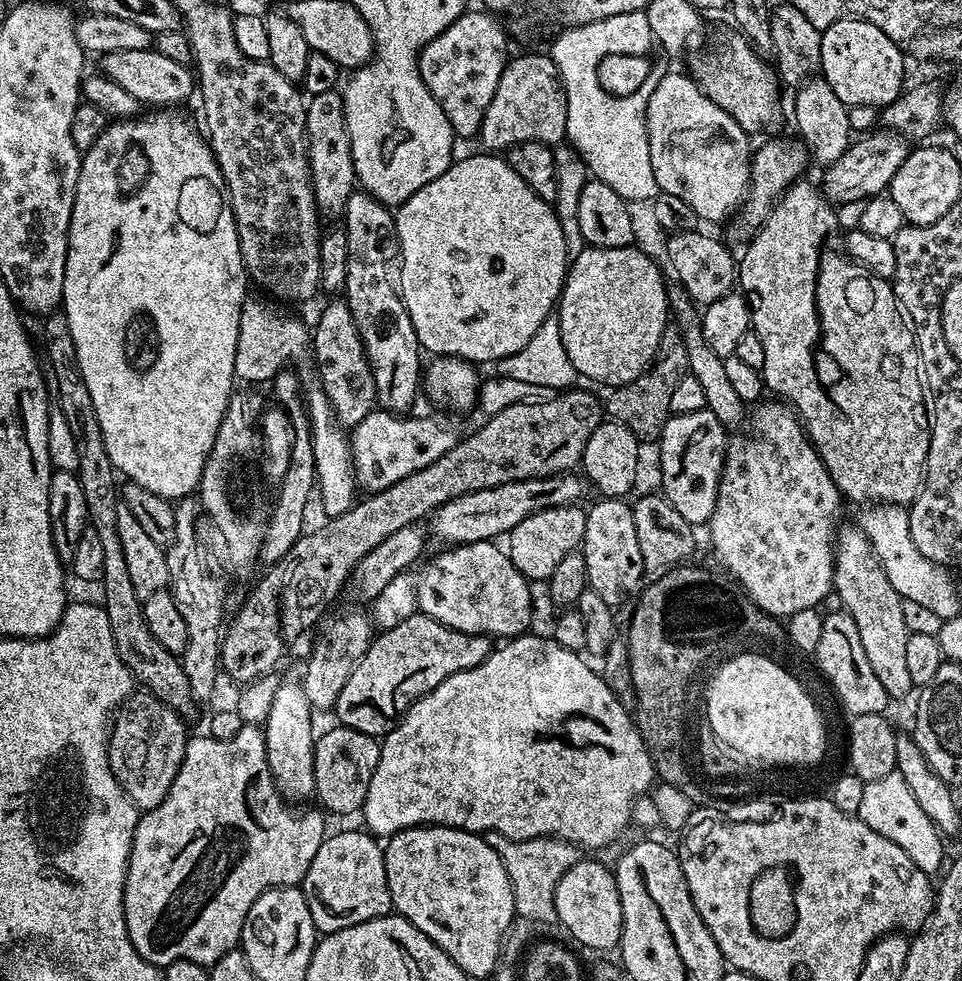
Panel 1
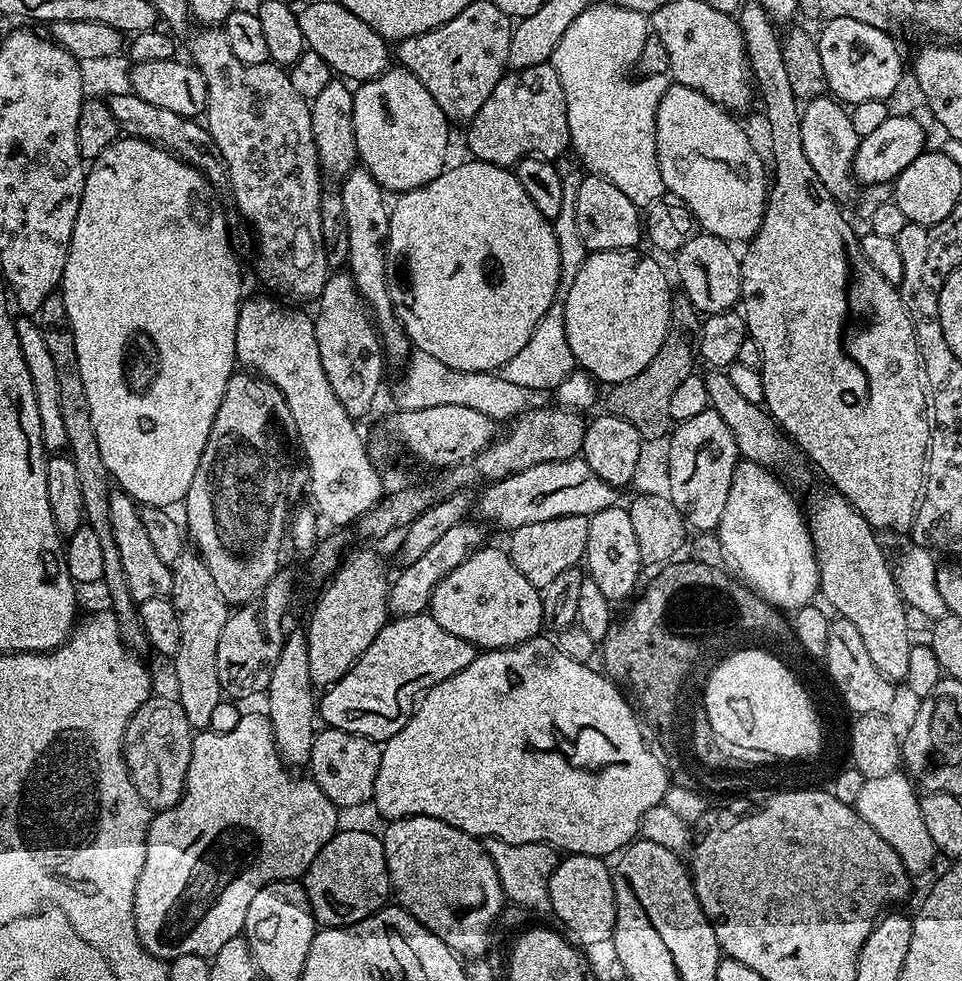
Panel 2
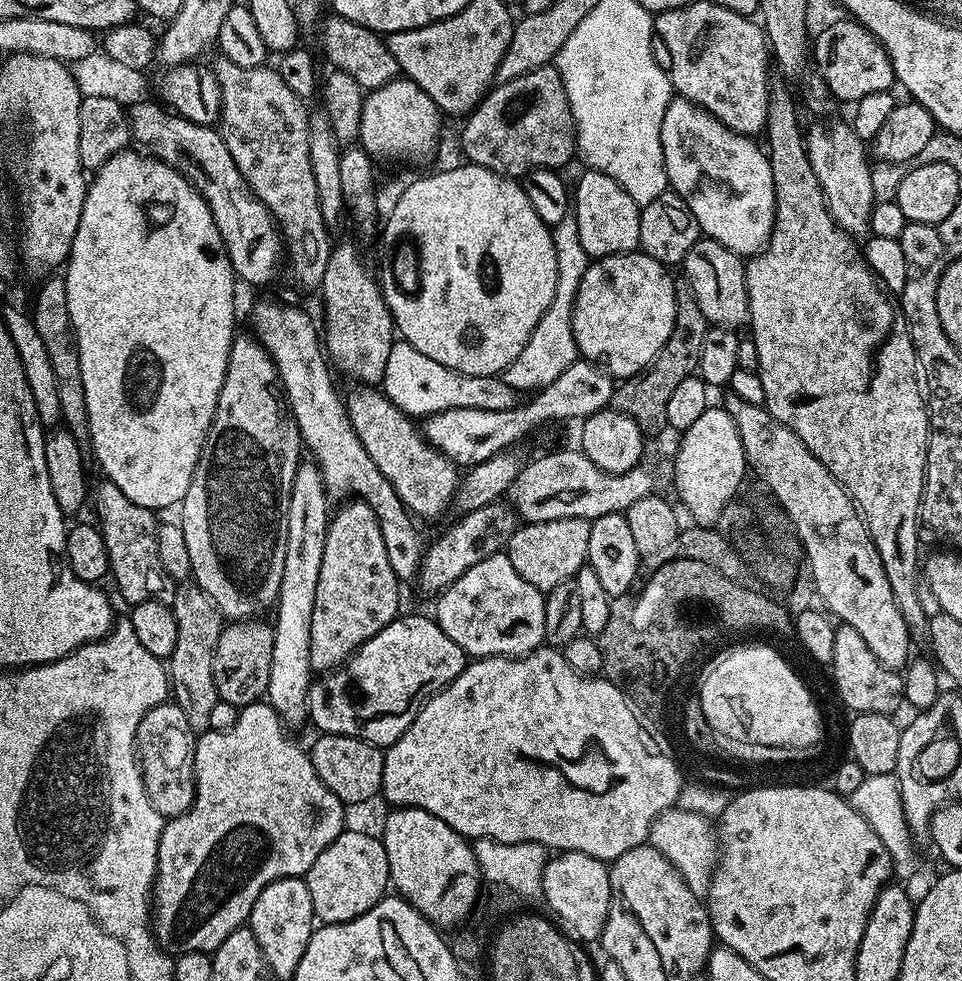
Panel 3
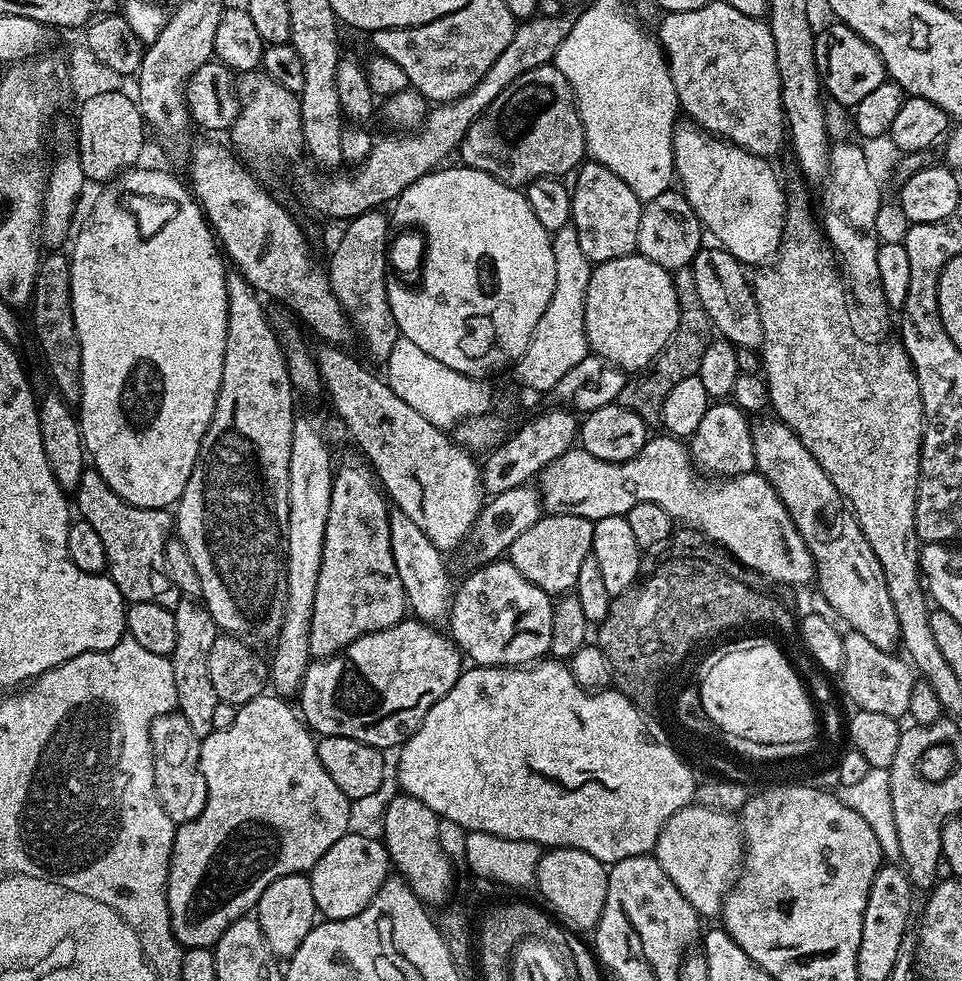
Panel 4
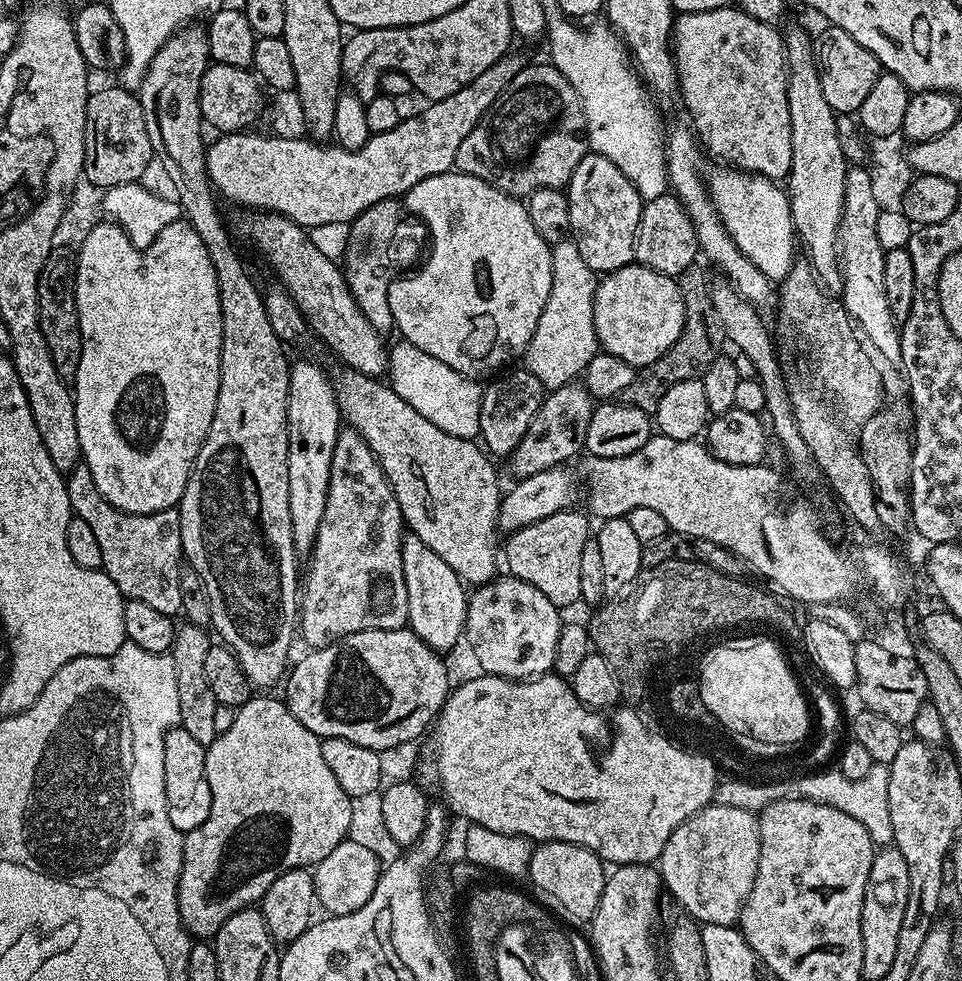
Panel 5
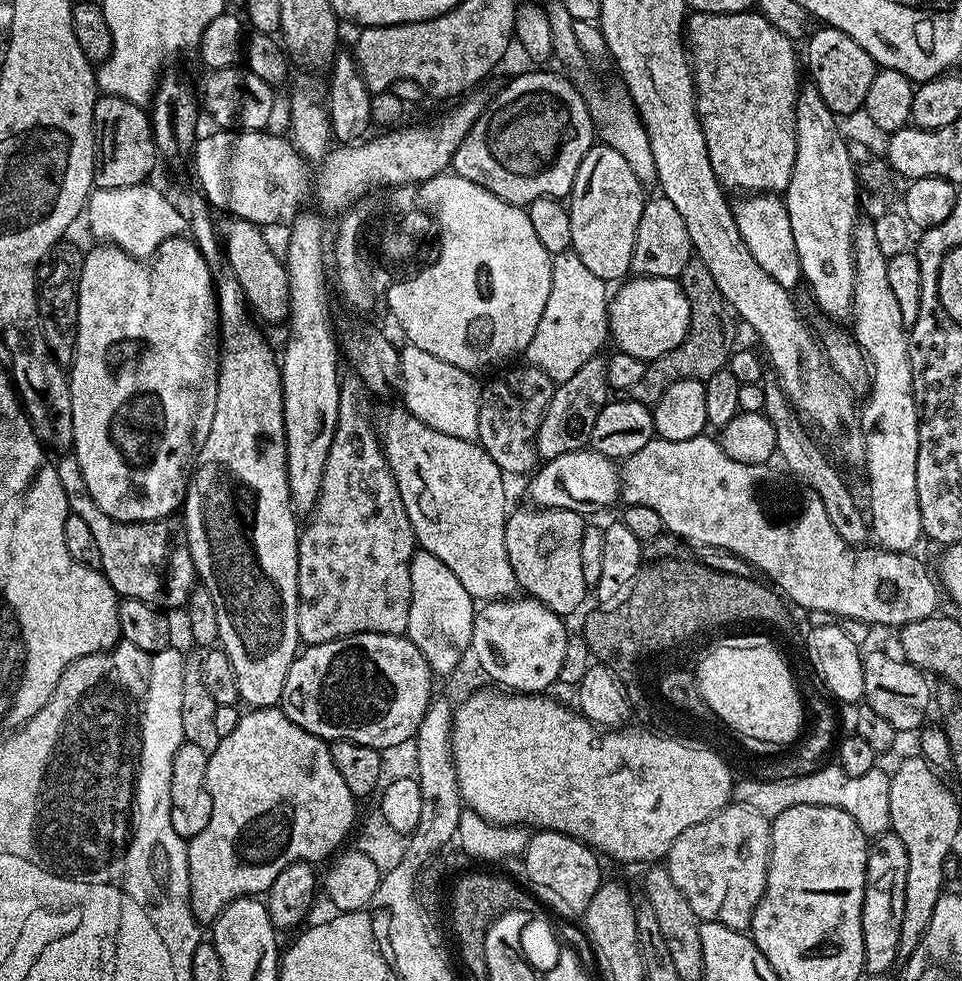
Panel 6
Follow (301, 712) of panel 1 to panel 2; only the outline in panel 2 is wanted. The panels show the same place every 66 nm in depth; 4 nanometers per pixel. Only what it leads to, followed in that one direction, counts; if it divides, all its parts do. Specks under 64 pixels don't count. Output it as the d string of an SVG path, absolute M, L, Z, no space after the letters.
M289 631L285 635L282 654L278 654L274 674L266 689L266 715L274 730L274 742L278 746L280 757L289 766L307 765L310 758L312 737L318 724L318 700L315 695L312 697L312 691L314 685L310 678L310 654L305 633Z

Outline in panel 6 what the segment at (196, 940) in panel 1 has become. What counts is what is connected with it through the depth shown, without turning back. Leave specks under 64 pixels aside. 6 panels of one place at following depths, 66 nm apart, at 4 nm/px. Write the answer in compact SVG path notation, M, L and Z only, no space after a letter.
M279 706L254 708L241 715L233 732L220 737L218 746L209 752L206 782L212 799L210 822L206 822L202 834L187 841L190 906L204 926L211 925L230 902L243 896L259 897L267 893L274 878L278 878L286 866L299 860L327 861L341 847L339 844L356 818L357 797L353 796L350 786L346 786L342 774L338 774L331 747L302 730L302 726L290 722Z

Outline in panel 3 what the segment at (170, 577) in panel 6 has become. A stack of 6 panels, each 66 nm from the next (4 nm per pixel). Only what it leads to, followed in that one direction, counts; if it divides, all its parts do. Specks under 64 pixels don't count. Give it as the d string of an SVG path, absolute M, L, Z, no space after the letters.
M107 478L94 488L94 504L96 500L95 523L98 525L102 538L106 542L106 554L111 575L116 575L124 596L129 605L143 600L162 600L171 602L176 597L177 585L162 570L162 561L158 558L158 527L157 513L151 508L138 506L138 502L130 502L114 482Z

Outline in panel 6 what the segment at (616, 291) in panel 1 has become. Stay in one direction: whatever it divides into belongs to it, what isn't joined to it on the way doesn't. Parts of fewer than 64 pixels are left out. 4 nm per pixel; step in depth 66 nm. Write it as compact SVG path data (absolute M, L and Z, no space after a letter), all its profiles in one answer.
M633 275L617 288L608 301L608 330L611 343L616 343L619 351L647 362L657 360L684 341L692 311L679 279Z

